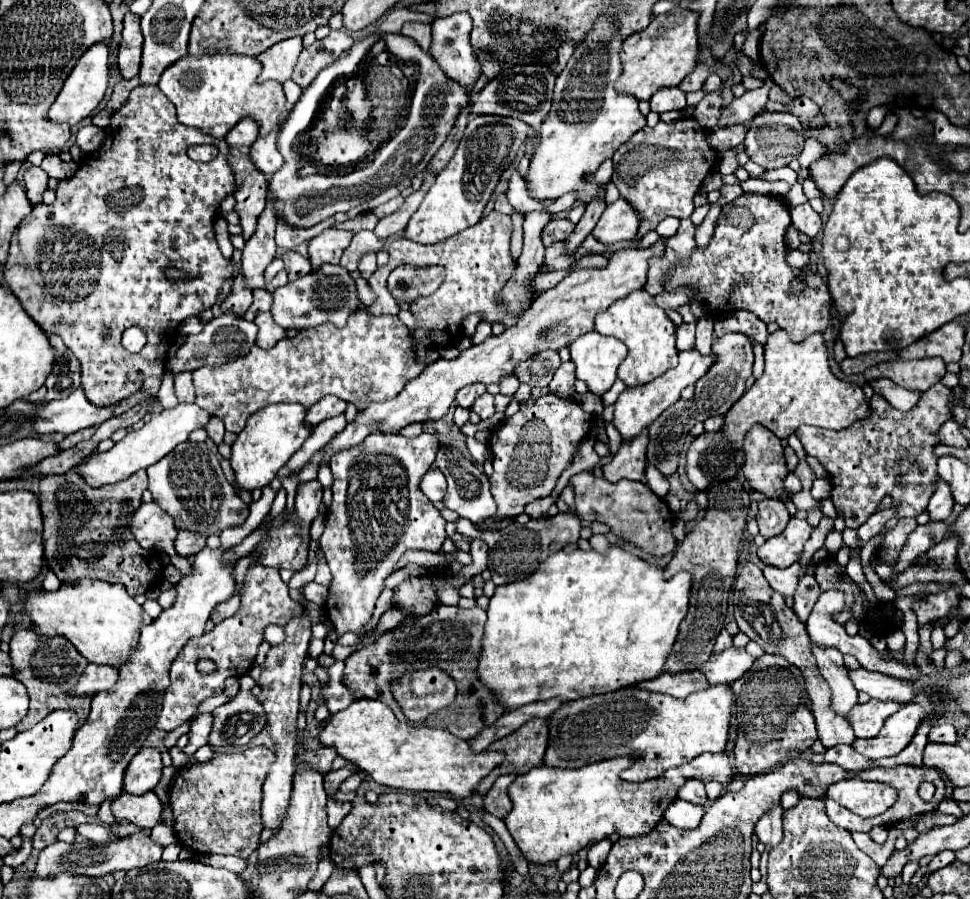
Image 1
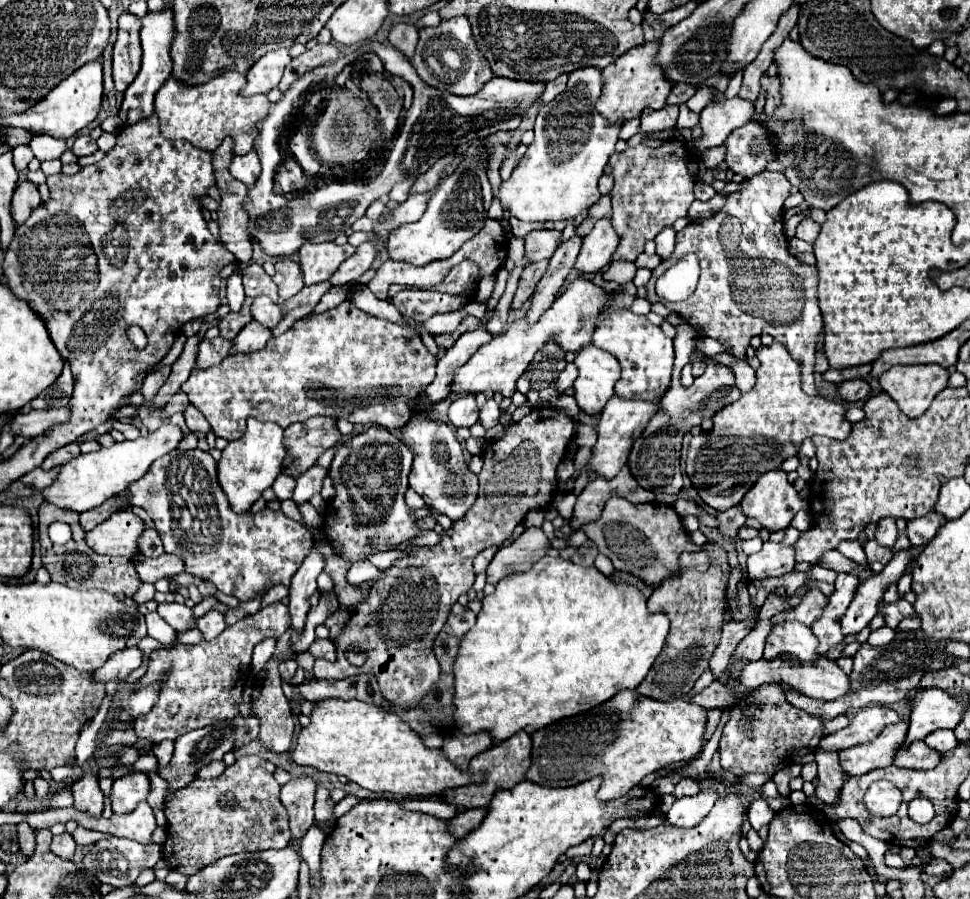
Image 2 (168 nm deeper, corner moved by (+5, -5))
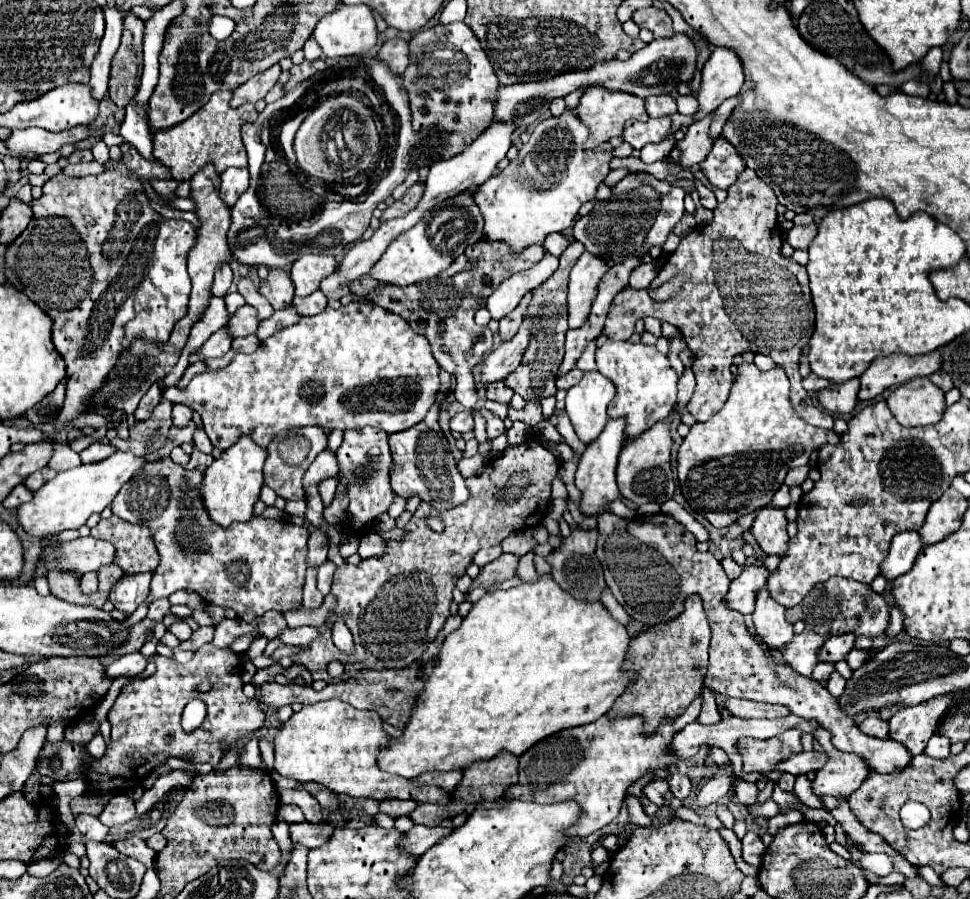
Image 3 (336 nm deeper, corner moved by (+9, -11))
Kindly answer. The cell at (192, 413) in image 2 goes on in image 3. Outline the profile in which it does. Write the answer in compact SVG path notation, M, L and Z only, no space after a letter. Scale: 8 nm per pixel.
M174 405L172 409L172 421L176 427L186 427L192 421L192 409L186 405Z

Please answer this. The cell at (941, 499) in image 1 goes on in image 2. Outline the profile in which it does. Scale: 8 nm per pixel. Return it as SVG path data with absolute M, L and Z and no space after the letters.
M930 511L924 517L918 517L918 519L908 521L906 535L910 539L910 545L912 547L924 547L924 545L928 545L936 537L938 529L944 523L946 523L946 519L942 515L938 515L936 511Z

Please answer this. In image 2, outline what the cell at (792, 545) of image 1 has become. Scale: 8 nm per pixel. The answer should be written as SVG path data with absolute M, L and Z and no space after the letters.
M766 541L762 545L762 551L754 553L746 561L746 577L750 581L754 579L766 579L766 577L782 577L794 569L796 561L792 555L792 547L784 547L782 543Z

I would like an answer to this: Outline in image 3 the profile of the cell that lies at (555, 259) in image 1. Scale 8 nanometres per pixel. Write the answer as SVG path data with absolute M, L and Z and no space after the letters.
M528 291L528 293L522 297L520 305L518 305L512 313L508 313L504 319L500 319L500 335L502 335L502 341L512 339L512 335L518 331L518 327L520 327L520 323L522 323L522 317L524 317L524 313L526 313L526 307L528 307L528 301L530 301L530 299L532 299L532 291Z

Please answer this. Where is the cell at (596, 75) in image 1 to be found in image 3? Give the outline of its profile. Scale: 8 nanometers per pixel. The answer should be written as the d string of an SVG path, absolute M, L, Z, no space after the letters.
M566 109L558 117L548 117L536 123L530 141L522 145L518 157L510 161L510 165L500 173L494 175L492 181L486 181L476 191L476 205L484 215L484 239L490 241L504 241L514 251L522 251L528 245L542 243L548 233L568 229L578 215L578 209L596 197L598 185L608 175L610 159L612 159L612 145L602 143L596 149L584 149L584 141L588 139L588 127L580 123L576 109Z

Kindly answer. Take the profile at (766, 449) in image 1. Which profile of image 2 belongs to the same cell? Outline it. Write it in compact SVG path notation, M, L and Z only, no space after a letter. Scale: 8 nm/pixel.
M768 471L758 483L744 495L740 503L744 515L760 521L770 533L782 531L790 525L792 517L808 505L800 501L798 491L788 483L784 471Z

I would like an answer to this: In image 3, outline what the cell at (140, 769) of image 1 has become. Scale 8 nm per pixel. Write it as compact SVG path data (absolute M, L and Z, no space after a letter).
M118 793L104 805L104 811L100 813L100 821L106 827L114 827L114 825L122 825L126 821L132 821L134 813L136 813L134 801L130 797L126 797L124 793Z

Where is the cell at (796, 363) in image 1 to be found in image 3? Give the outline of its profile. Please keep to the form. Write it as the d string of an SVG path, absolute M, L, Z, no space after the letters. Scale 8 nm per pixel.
M742 363L738 369L740 375L734 381L734 387L724 407L712 419L696 423L678 451L678 479L682 493L690 507L706 517L714 527L732 525L738 517L768 505L792 467L806 465L812 451L816 451L820 445L836 445L840 441L840 435L832 429L808 425L804 419L798 417L790 403L788 377L780 365L770 371L760 371L754 363Z

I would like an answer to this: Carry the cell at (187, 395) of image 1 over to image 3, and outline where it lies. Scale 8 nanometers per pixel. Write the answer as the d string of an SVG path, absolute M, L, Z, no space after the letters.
M160 401L152 415L144 423L136 423L130 429L128 439L110 439L110 443L120 451L132 451L136 455L150 455L166 443L168 429L172 427L172 403Z

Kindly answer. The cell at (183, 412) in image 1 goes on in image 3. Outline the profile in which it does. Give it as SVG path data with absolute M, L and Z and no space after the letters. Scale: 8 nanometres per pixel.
M116 451L104 461L60 471L52 481L34 493L34 499L30 503L18 507L18 521L30 535L38 537L60 533L64 529L80 529L92 513L102 513L112 503L122 485L128 483L132 475L144 467L144 463L148 463L146 457L136 457L130 451Z

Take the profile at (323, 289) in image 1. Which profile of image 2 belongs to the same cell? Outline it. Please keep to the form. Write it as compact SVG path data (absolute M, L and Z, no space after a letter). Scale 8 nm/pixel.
M256 297L252 301L252 319L258 321L260 325L272 329L280 323L282 313L280 313L280 307L274 305L268 297Z

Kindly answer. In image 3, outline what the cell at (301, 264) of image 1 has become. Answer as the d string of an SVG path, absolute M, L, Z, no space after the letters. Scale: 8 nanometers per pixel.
M270 269L266 281L260 285L260 293L272 303L274 309L284 309L292 303L294 285L284 269Z

